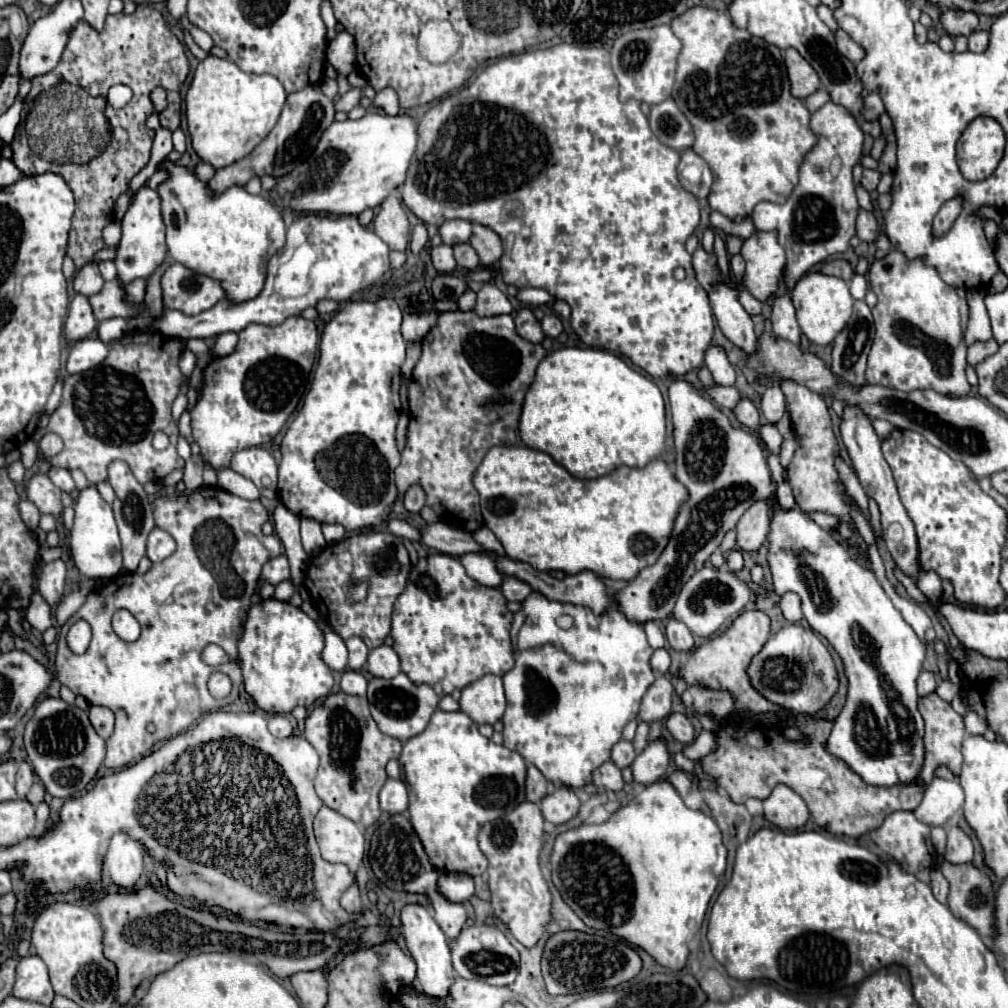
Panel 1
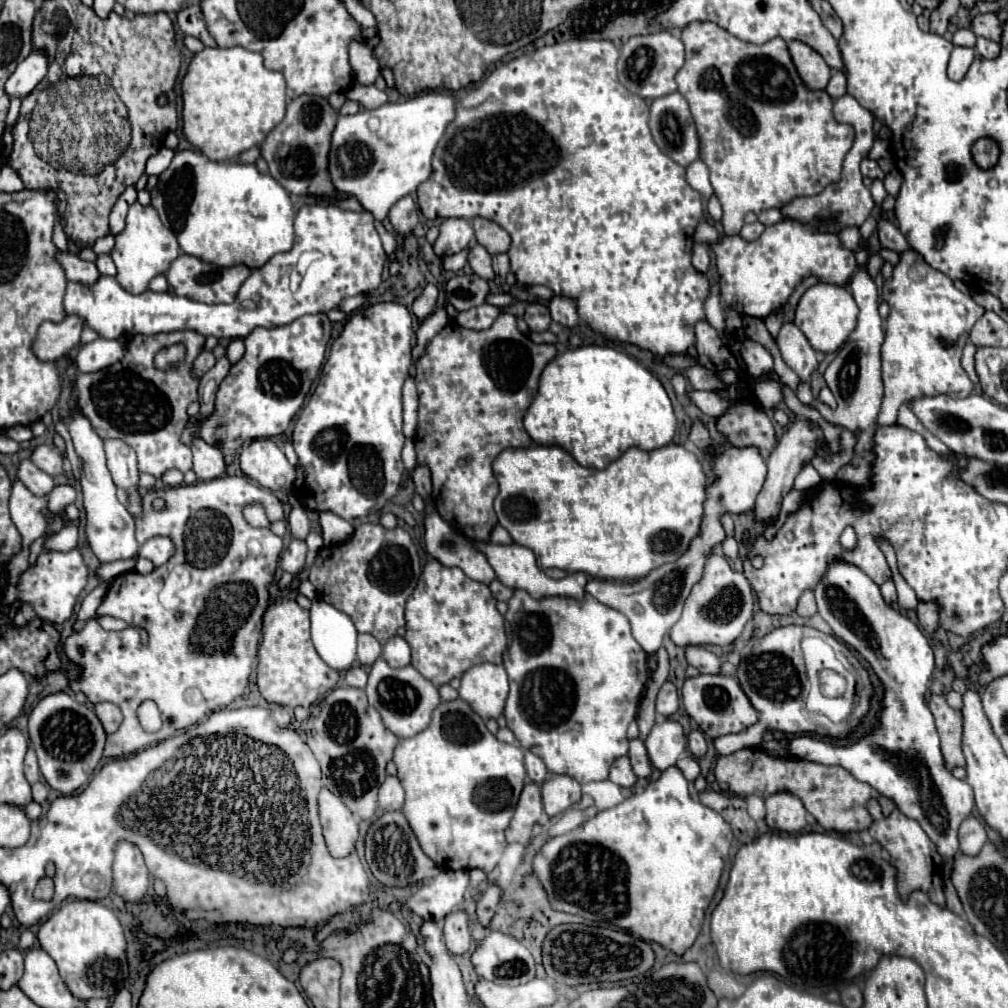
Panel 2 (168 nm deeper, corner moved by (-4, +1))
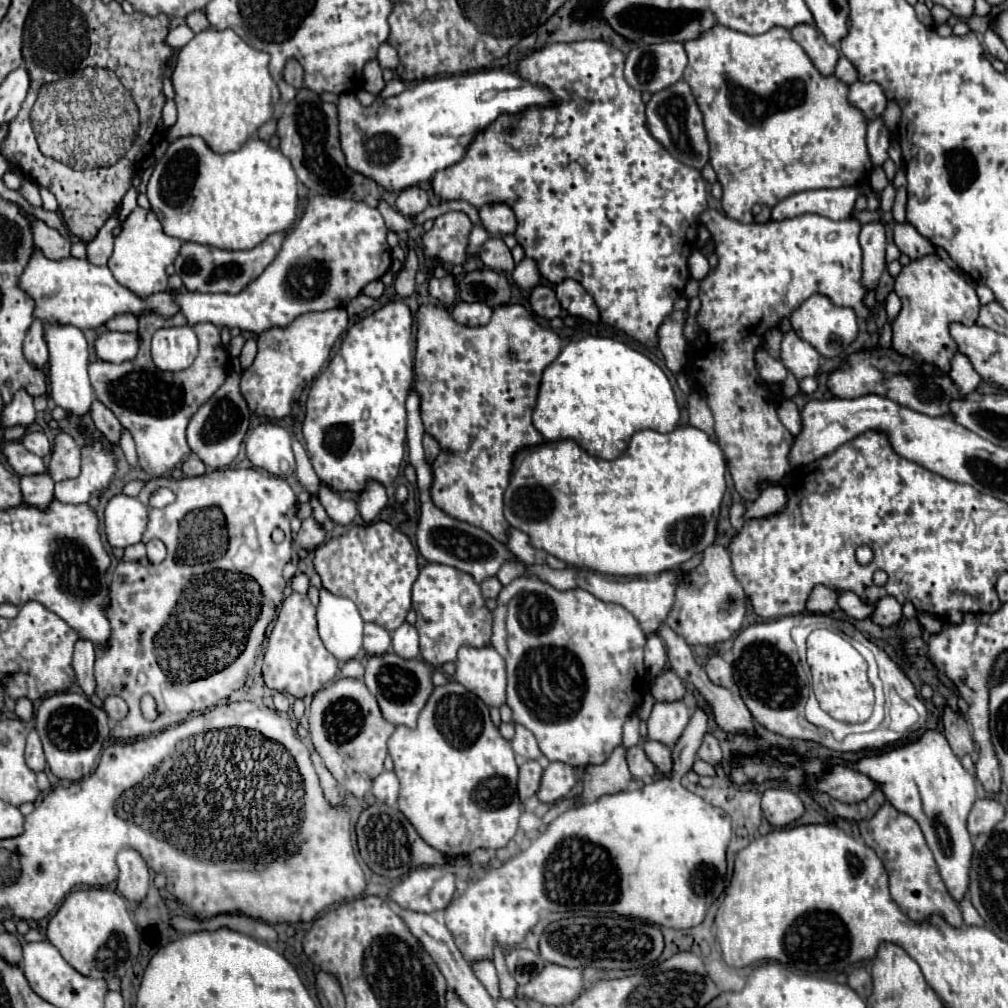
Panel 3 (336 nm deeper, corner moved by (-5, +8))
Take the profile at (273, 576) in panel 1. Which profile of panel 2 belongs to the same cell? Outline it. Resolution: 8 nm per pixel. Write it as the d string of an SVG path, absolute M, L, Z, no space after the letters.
M292 537L292 541L290 541L288 549L282 553L282 559L280 559L280 567L282 567L284 571L292 573L292 575L298 575L298 573L304 569L306 553L308 553L306 541Z

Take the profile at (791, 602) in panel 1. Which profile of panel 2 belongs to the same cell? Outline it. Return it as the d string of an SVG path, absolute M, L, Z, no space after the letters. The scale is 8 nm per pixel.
M804 591L800 601L798 601L798 609L796 613L800 617L812 617L816 615L816 599L814 599L814 593L812 591Z

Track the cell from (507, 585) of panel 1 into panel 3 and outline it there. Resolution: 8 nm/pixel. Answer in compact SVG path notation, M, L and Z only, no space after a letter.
M495 576L481 582L481 590L483 590L485 598L497 598L497 594L501 592L501 588L503 588L503 584Z

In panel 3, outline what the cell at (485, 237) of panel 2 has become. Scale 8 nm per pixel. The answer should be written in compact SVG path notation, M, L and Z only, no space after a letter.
M485 204L483 208L479 208L479 218L481 218L483 228L491 236L513 234L517 226L513 210L505 204Z

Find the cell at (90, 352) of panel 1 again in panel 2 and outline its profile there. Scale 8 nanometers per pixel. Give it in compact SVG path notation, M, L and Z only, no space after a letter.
M98 337L96 341L80 347L76 355L76 365L80 371L100 371L114 365L114 361L120 361L124 357L124 351L126 351L124 343L116 339Z

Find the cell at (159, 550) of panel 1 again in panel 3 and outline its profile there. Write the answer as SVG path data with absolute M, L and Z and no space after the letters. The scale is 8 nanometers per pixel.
M149 540L147 542L147 558L151 560L151 564L159 564L165 560L165 554L167 554L167 548L161 540Z

